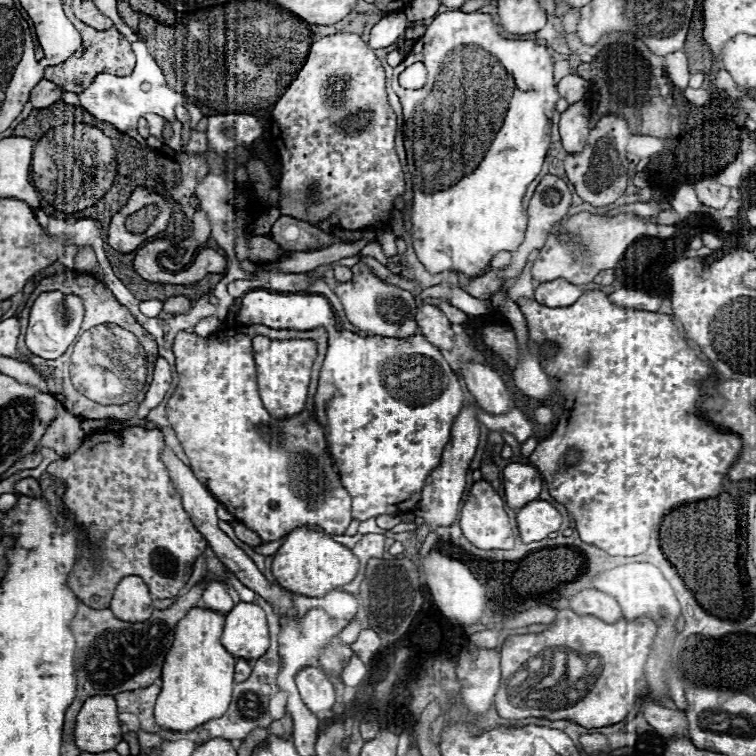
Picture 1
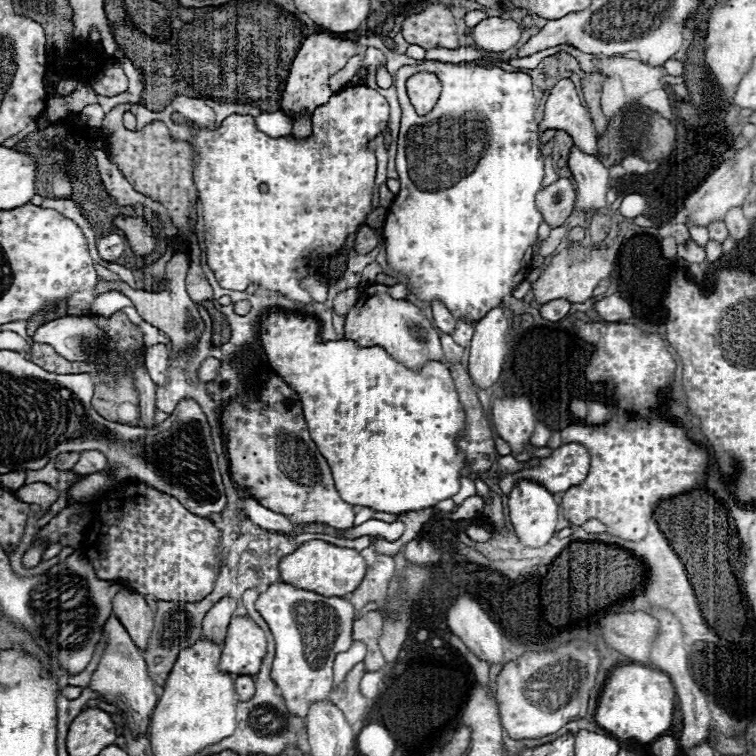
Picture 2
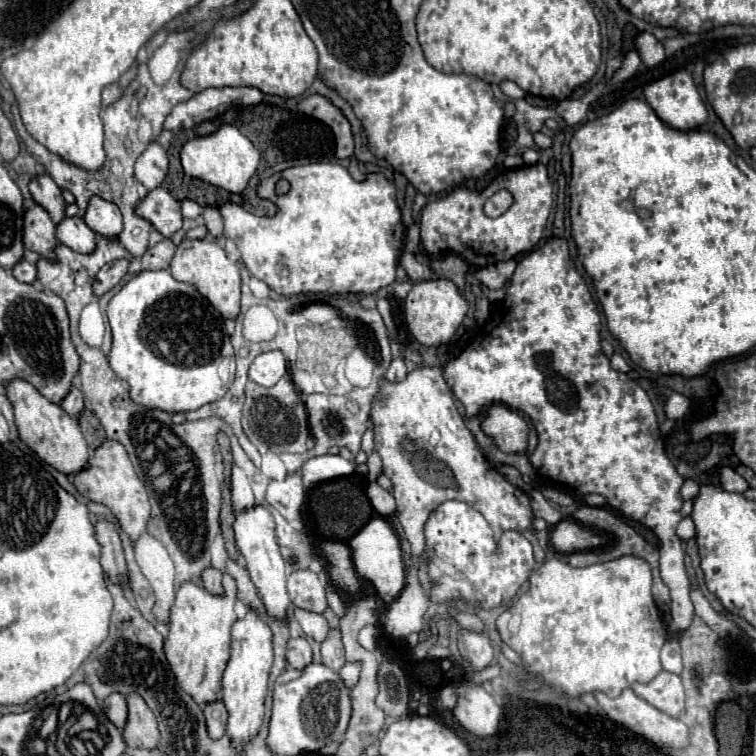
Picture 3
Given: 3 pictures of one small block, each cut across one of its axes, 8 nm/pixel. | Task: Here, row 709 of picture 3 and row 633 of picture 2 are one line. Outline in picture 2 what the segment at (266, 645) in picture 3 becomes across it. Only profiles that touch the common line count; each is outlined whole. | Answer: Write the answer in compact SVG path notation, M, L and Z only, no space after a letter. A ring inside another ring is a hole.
M234 616L226 632L220 670L228 674L254 676L260 670L264 654L266 634L260 626L248 616Z

